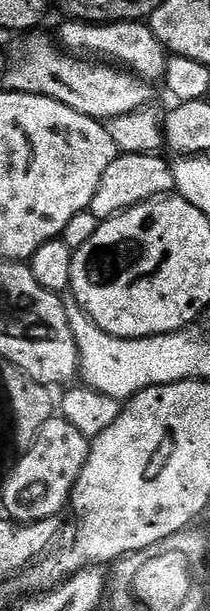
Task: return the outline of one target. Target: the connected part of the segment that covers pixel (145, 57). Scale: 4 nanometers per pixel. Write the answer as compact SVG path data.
M63 21L60 42L67 51L78 56L93 56L98 60L113 60L131 74L147 80L161 79L166 73L168 51L145 21L137 22L80 22Z

